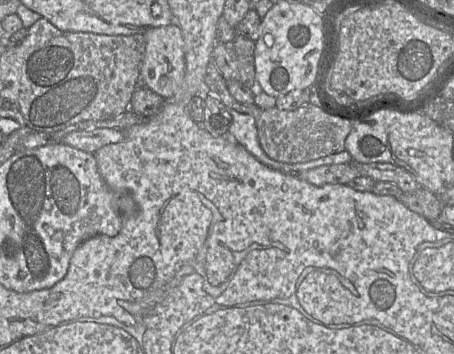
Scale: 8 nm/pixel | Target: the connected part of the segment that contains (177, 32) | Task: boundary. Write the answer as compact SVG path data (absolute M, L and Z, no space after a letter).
M172 22L153 28L144 34L146 49L140 70L140 86L144 86L166 99L171 99L180 89L185 75L184 40L179 26Z

